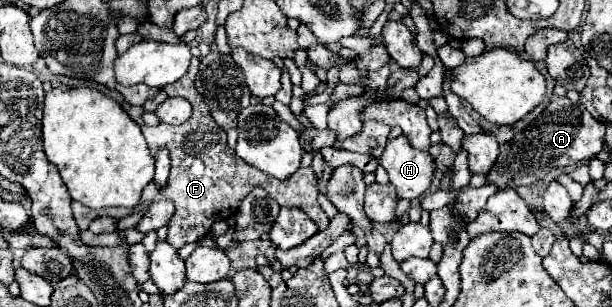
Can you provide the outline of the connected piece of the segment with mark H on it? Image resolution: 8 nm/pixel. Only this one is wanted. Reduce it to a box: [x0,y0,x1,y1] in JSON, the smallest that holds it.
[381,134,435,200]

